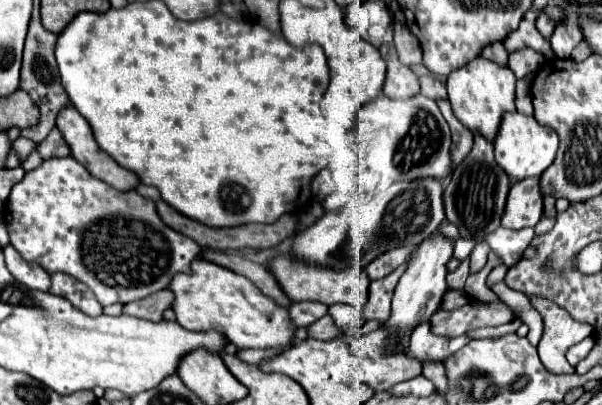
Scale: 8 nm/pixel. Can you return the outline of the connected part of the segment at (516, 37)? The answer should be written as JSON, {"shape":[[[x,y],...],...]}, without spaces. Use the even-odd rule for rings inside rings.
{"shape":[[[521,19],[519,27],[515,31],[511,31],[505,39],[503,39],[503,47],[511,53],[511,51],[517,51],[517,49],[523,49],[523,47],[531,47],[535,51],[541,51],[543,55],[551,57],[551,47],[549,47],[549,41],[541,37],[541,33],[535,29],[535,23],[533,21],[527,21],[527,19]]]}

